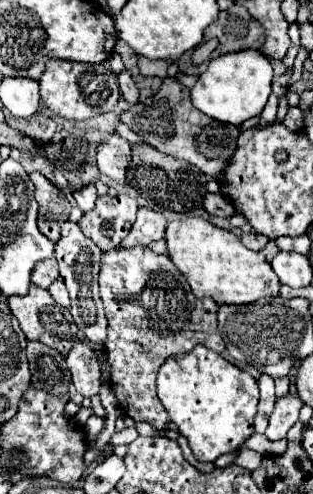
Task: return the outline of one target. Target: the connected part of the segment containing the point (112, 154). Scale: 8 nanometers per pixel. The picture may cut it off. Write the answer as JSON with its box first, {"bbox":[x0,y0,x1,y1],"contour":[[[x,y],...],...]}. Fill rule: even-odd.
{"bbox":[97,135,131,183],"contour":[[[103,135],[97,147],[97,167],[113,181],[125,183],[125,171],[131,161],[131,145],[121,135]]]}

